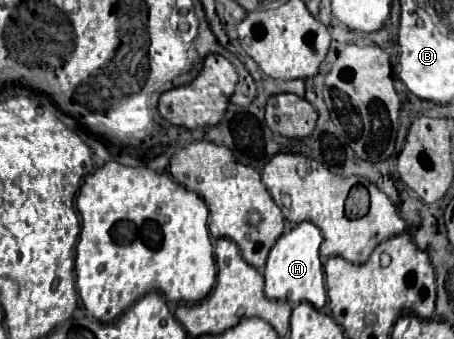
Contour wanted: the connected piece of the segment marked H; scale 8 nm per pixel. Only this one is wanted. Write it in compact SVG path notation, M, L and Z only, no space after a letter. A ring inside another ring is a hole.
M299 222L289 226L269 250L269 256L263 268L265 296L273 300L287 300L289 304L309 302L317 308L323 308L327 294L325 294L323 262L319 256L319 246L321 246L321 234L311 222Z

